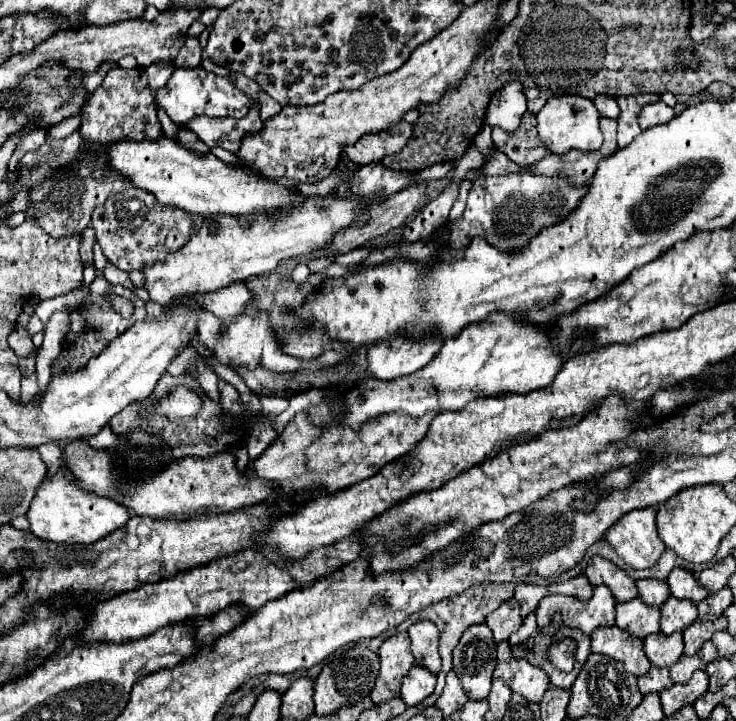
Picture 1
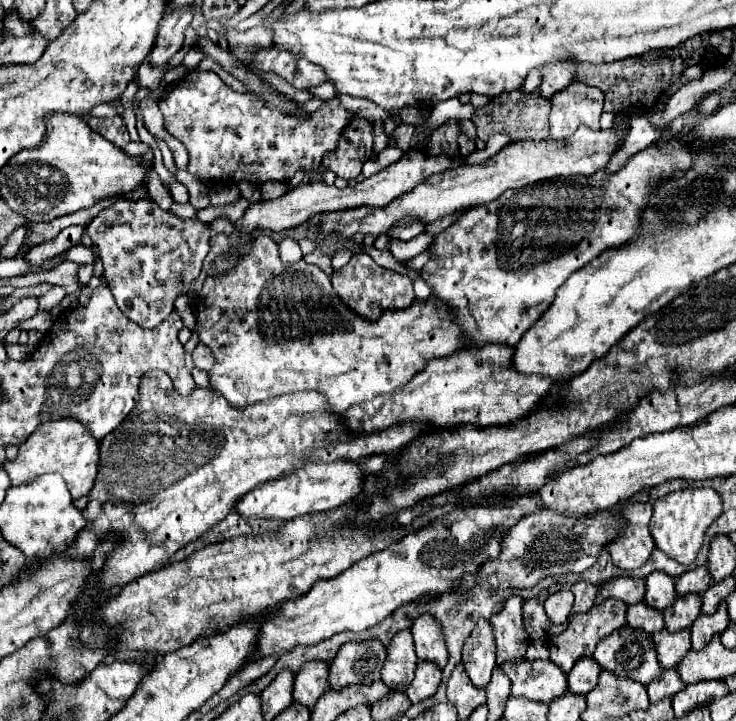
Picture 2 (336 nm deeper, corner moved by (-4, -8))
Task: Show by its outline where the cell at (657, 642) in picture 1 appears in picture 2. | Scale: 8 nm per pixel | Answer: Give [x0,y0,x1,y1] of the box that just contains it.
[653,628,691,668]

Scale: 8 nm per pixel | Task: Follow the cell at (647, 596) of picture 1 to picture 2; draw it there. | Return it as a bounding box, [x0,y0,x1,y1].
[645,572,677,610]

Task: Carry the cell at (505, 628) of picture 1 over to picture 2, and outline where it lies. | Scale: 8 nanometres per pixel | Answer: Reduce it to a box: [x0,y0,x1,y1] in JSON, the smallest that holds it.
[489,596,529,662]

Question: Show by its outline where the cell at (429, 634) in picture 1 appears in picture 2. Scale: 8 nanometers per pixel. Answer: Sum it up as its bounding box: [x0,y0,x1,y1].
[411,614,447,668]

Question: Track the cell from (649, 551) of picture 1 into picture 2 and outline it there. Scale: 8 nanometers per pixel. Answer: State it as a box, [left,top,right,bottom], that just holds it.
[607,504,655,570]

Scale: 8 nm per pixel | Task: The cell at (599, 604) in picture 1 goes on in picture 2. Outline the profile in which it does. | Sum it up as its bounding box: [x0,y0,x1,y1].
[549,598,627,672]

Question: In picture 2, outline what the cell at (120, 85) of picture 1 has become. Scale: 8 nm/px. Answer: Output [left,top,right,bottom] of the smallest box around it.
[147,6,193,68]

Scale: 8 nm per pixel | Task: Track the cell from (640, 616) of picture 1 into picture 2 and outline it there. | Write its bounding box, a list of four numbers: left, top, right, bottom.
[627,602,665,634]

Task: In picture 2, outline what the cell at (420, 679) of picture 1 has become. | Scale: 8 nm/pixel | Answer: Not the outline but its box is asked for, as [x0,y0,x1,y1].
[407,662,441,704]

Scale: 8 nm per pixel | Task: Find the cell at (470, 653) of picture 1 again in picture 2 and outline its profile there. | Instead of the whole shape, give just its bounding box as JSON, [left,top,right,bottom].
[463,620,495,688]

